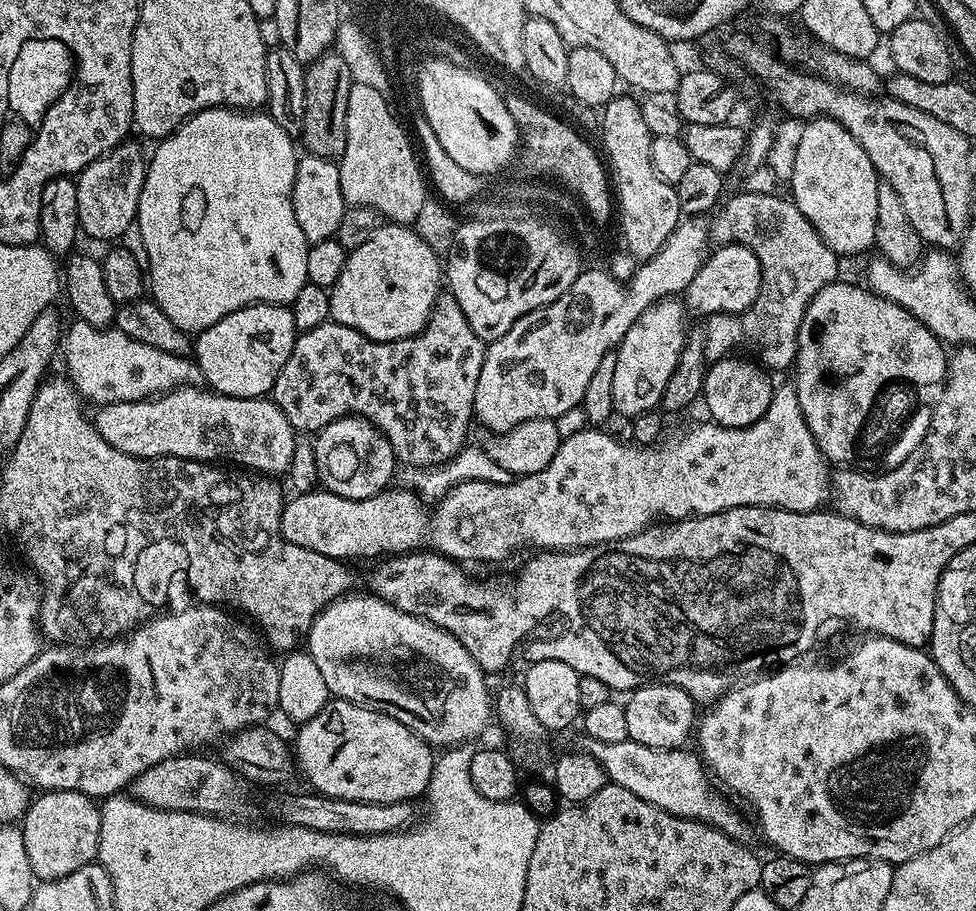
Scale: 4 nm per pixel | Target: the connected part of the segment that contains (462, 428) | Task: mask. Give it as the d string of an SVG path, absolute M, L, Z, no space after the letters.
M444 294L428 327L420 335L409 336L406 340L378 342L335 322L299 333L270 396L297 433L315 434L343 416L363 416L380 429L401 465L409 464L412 470L435 468L437 464L454 459L465 447L468 426L474 422L474 390L478 390L485 347L485 341L470 330L462 306L458 306L450 294Z

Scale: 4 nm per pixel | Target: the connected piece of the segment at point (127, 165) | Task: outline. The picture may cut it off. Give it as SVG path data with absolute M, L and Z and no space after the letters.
M129 138L100 156L80 171L75 177L78 186L78 218L80 231L92 240L116 240L136 222L138 198L142 194L144 176L148 173L146 152Z

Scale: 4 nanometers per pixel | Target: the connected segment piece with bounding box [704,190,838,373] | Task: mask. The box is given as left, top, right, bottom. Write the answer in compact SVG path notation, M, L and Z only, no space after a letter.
M740 190L733 200L726 200L711 217L711 239L717 245L741 244L754 250L754 254L758 254L764 277L762 290L754 306L747 312L707 317L704 352L709 361L721 360L724 356L741 352L751 354L765 369L773 373L780 372L783 368L791 369L796 363L798 330L810 302L816 297L818 290L837 279L836 253L830 250L830 246L826 246L826 242L822 242L818 230L814 230L814 226L806 222L802 210L798 210L791 199L784 197L783 200L778 195Z

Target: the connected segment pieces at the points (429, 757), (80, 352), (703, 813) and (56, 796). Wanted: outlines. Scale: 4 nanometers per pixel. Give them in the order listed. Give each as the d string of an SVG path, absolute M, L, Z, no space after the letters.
M332 698L316 717L301 723L295 730L295 767L312 783L309 784L311 791L321 796L350 802L393 804L403 800L412 802L417 799L415 796L423 797L427 793L434 763L433 745L414 734L414 730L402 726L398 718L390 718L390 714Z
M76 322L72 329L66 332L66 348L68 344L68 369L66 375L72 381L76 391L89 405L117 404L118 402L134 402L135 400L151 400L173 388L184 386L200 386L204 384L204 375L195 359L187 356L175 356L162 350L146 346L143 342L127 337L115 326L92 328L83 322Z
M585 739L583 743L583 751L589 752L602 766L609 781L622 786L622 790L630 790L630 794L638 794L638 798L675 816L710 824L730 837L741 835L739 832L743 830L744 824L739 814L723 800L725 797L714 787L703 760L695 751L688 752L684 748L651 748L629 739L622 742Z
M45 792L29 803L22 817L22 831L26 858L30 858L30 870L37 881L66 878L66 874L74 874L74 870L82 870L82 866L93 863L100 855L100 804L95 799L81 792Z

